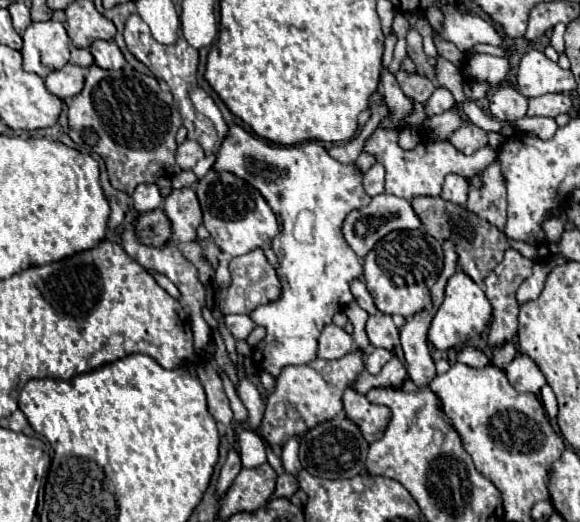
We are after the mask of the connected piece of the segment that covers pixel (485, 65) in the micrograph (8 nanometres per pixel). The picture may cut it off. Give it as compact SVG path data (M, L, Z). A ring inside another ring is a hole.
M475 54L467 60L467 70L463 70L467 82L489 80L491 88L497 88L509 72L509 62L505 58L495 58L487 54Z

